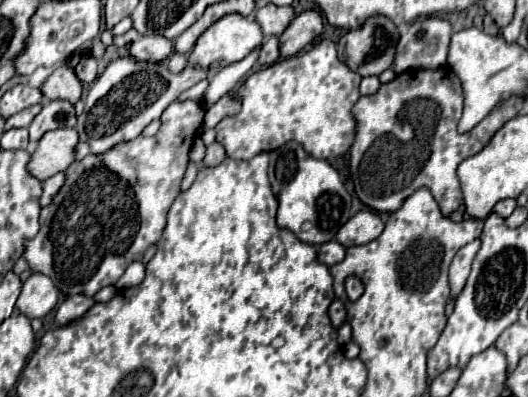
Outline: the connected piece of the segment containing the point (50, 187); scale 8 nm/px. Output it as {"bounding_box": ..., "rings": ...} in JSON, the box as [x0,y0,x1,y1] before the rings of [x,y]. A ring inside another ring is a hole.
{"bounding_box":[40,173,64,207],"rings":[[[64,173],[52,175],[52,177],[50,177],[50,179],[46,179],[42,185],[44,185],[44,193],[42,193],[40,203],[42,203],[42,207],[46,207],[46,205],[50,205],[50,203],[52,203],[52,199],[56,197],[56,193],[58,193],[58,191],[60,191],[60,187],[64,185]]]}

